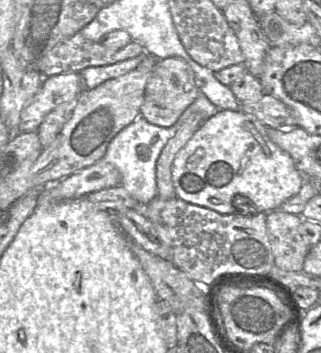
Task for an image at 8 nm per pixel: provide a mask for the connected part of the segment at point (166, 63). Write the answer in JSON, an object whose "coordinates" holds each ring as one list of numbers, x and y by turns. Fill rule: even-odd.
{"coordinates":[[169,57,158,61,145,88,141,115,151,124,168,128,173,126,183,112,200,93,192,68,180,57]]}

